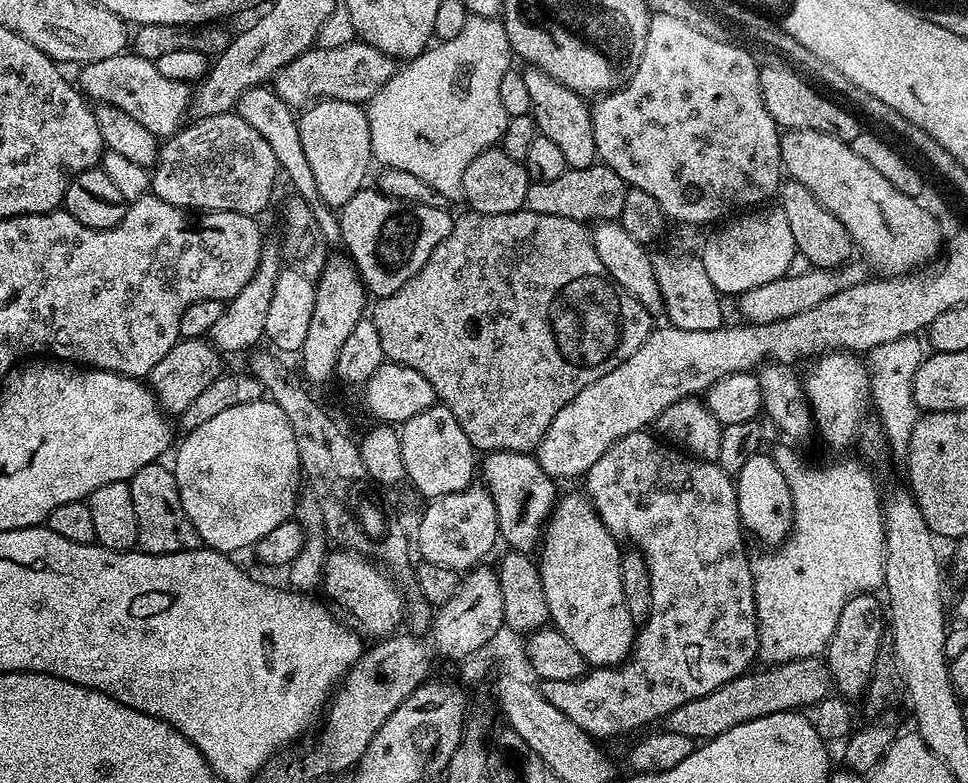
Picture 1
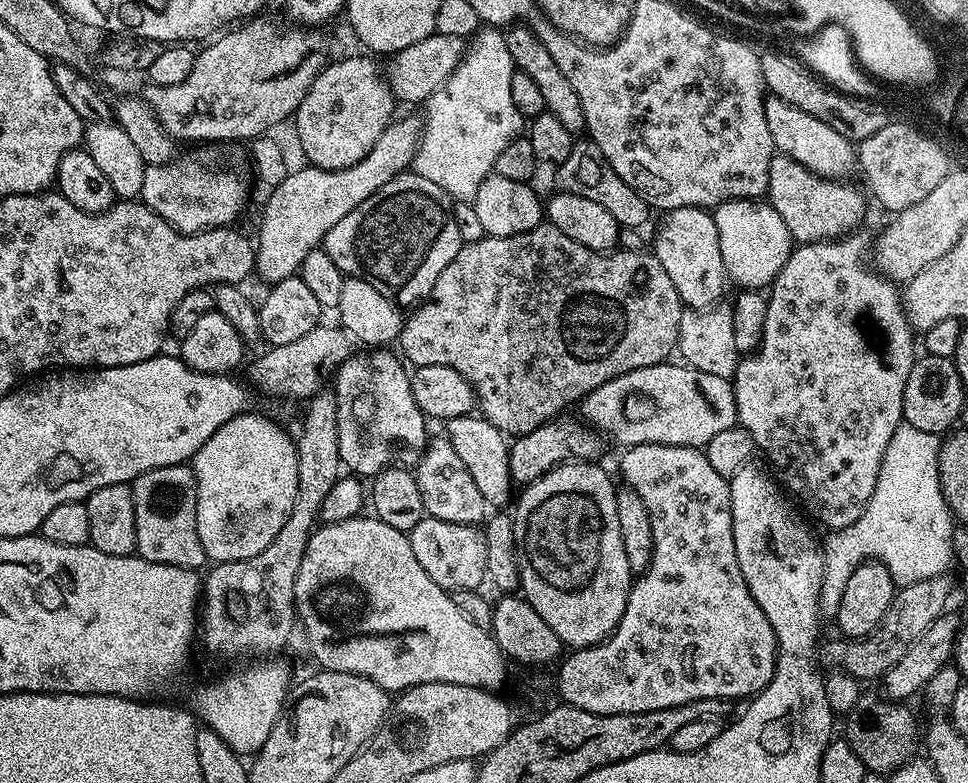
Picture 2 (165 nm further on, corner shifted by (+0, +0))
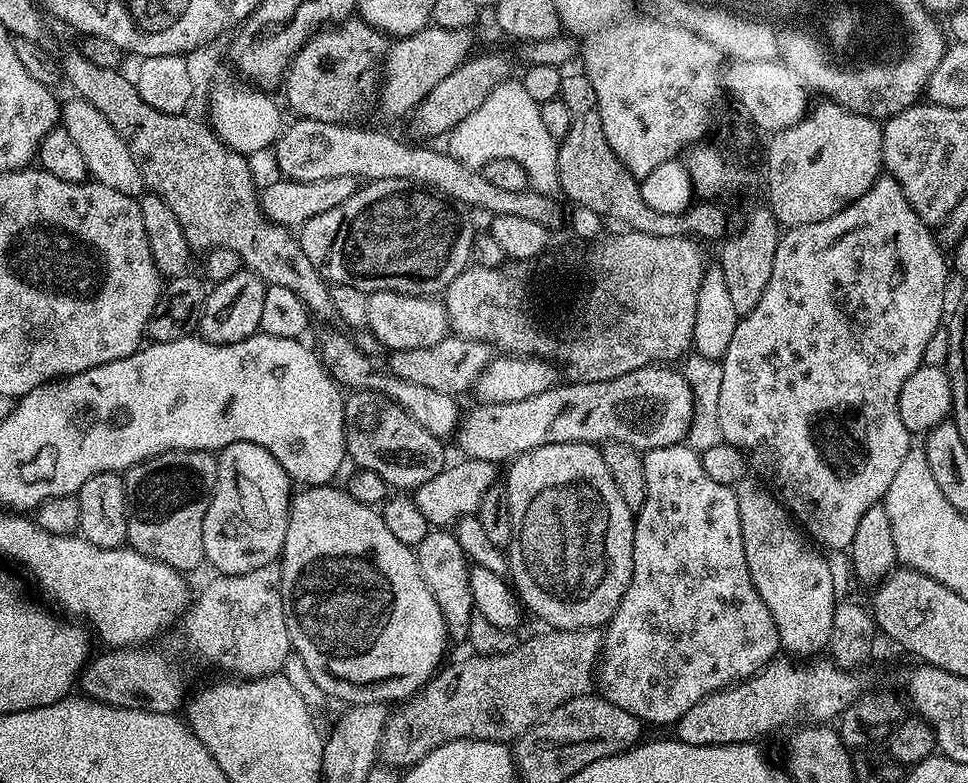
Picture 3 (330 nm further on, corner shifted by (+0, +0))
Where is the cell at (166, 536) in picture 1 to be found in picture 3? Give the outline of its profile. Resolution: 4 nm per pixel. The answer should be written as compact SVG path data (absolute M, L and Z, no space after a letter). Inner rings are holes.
M202 450L163 452L127 469L123 477L128 495L127 547L181 574L203 565L202 522L216 489L216 456Z

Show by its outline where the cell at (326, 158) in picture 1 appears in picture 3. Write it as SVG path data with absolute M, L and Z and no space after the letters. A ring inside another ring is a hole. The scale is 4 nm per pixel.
M429 26L418 30L409 36L401 36L388 49L388 55L384 57L382 69L382 83L378 93L378 104L384 107L388 116L404 116L413 111L417 104L421 104L442 82L442 78L450 78L458 66L462 66L473 55L472 49L473 29L466 30L442 30L435 26Z

